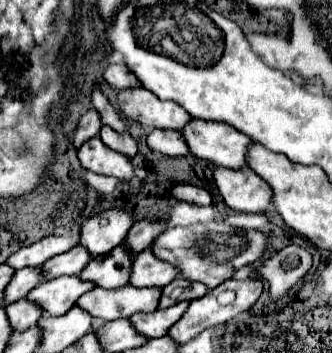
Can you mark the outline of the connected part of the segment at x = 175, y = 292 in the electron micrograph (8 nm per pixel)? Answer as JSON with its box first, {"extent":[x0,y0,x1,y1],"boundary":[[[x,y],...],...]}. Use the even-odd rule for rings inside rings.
{"extent":[158,279,206,309],"boundary":[[[174,279],[172,283],[162,287],[162,297],[158,309],[168,309],[180,301],[194,301],[206,295],[206,287],[202,283],[188,283],[184,279]]]}

